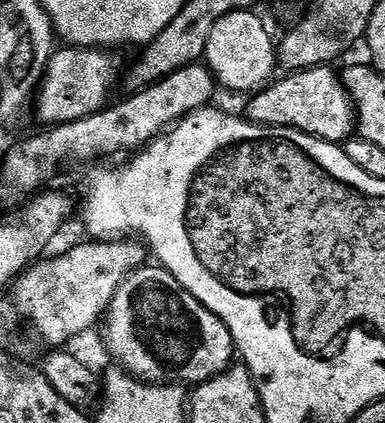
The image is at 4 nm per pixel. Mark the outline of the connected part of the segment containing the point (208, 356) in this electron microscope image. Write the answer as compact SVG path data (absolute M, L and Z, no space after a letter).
M145 266L124 277L114 298L109 302L106 311L108 329L104 332L108 352L128 375L153 386L163 385L165 381L179 382L184 386L205 384L233 363L234 345L230 330L209 308L202 306L202 302L198 302L194 294L187 292L163 266L155 267Z

